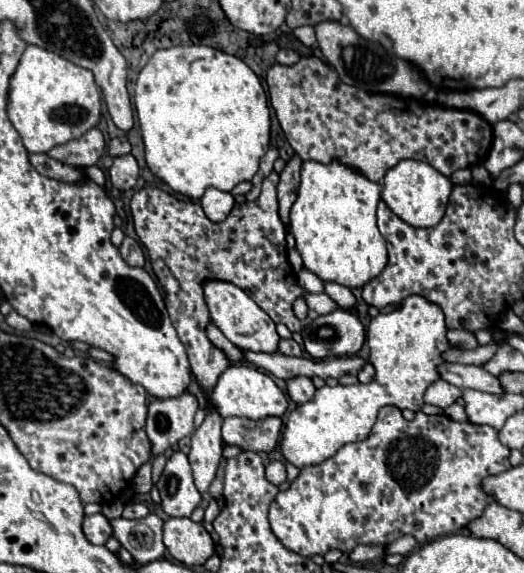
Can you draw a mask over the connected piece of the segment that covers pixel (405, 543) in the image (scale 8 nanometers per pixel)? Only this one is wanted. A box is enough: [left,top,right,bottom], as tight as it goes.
[385,535,417,555]

